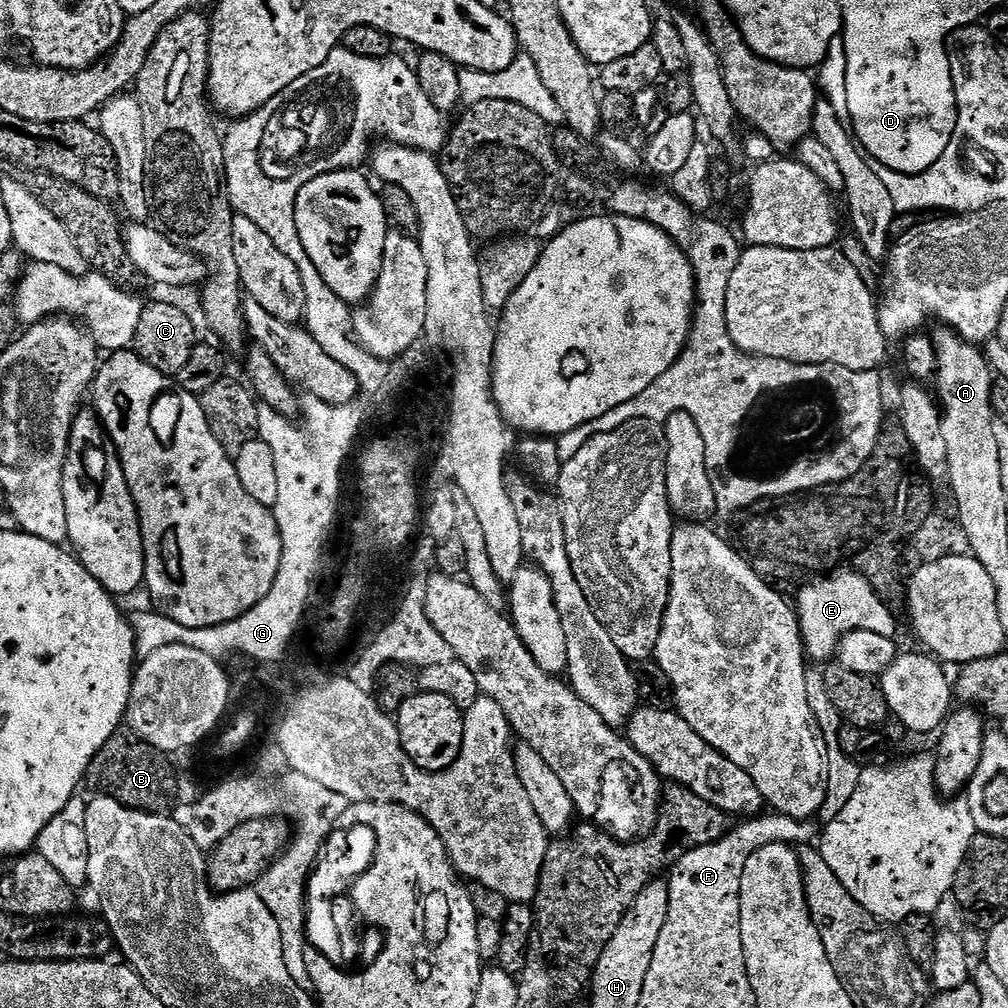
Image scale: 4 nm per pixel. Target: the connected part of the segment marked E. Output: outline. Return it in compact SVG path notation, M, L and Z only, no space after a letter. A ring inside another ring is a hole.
M840 570L813 580L816 580L813 584L803 585L805 588L794 603L794 616L805 653L812 654L816 644L839 645L840 639L854 630L870 630L874 634L891 637L897 635L896 620L891 610L880 601L879 594L872 589L873 581L851 570Z

